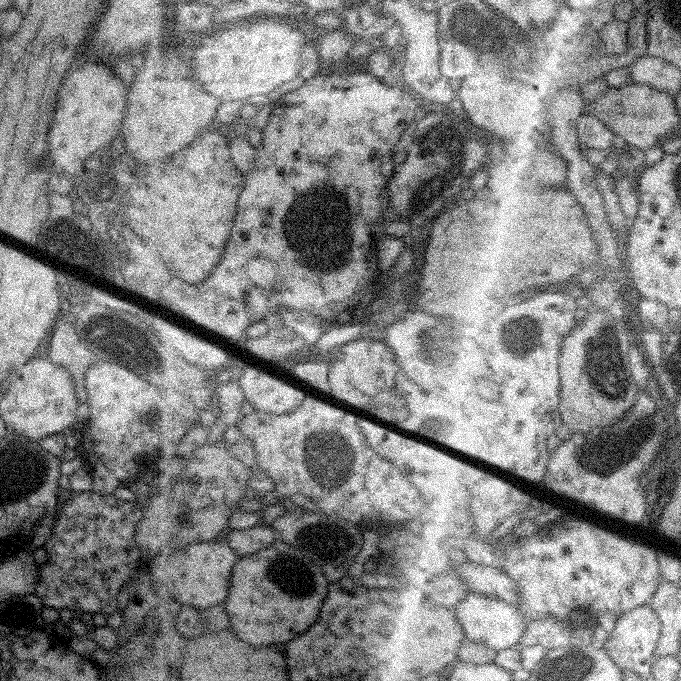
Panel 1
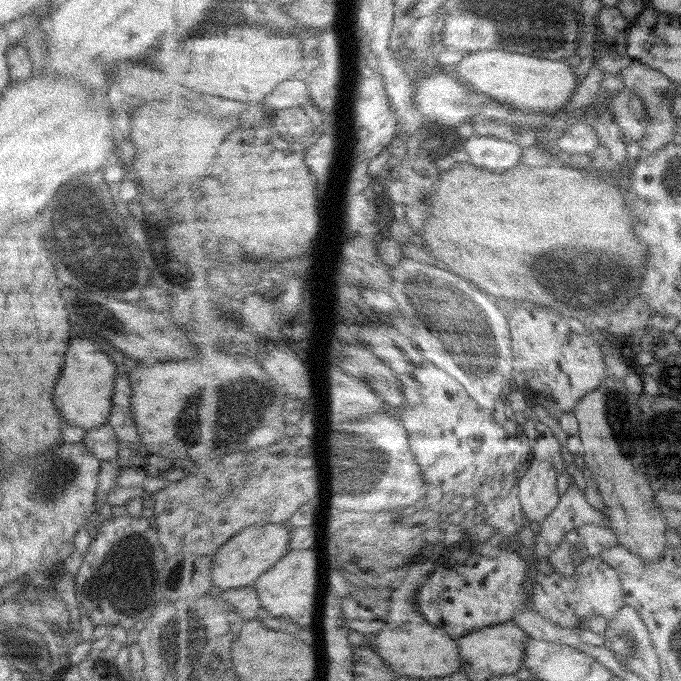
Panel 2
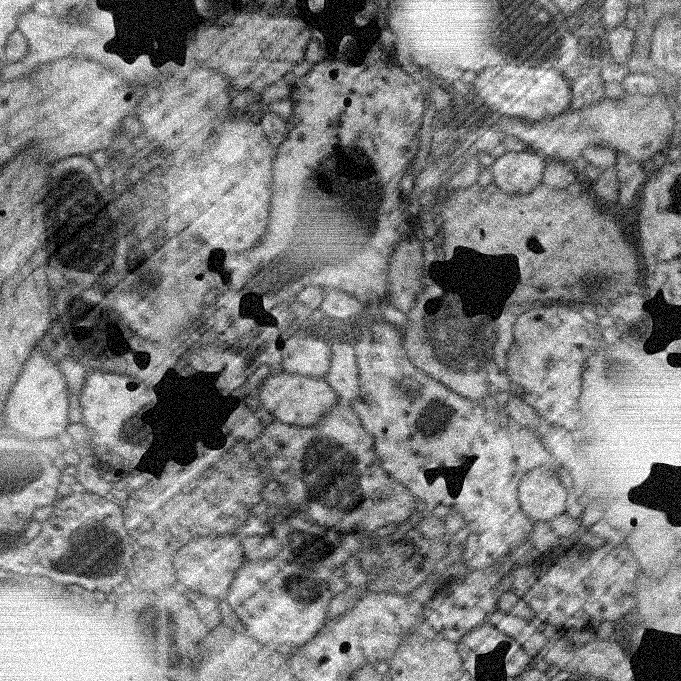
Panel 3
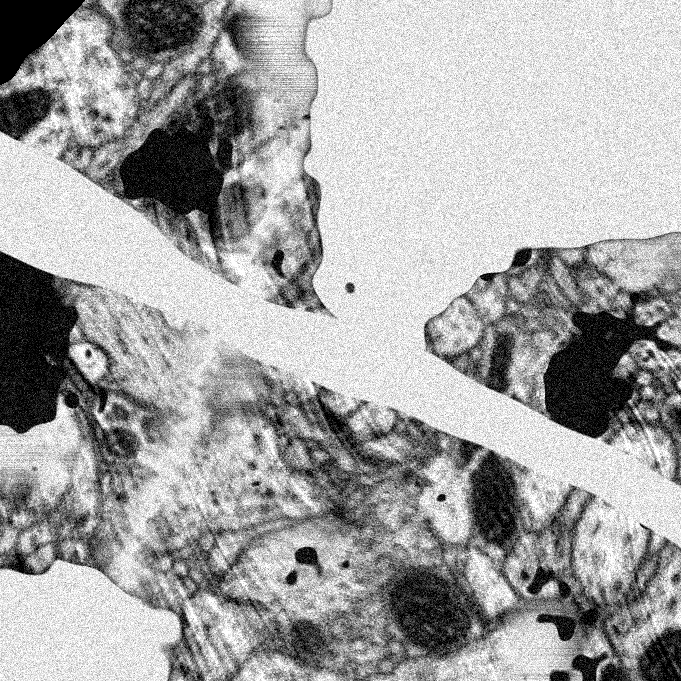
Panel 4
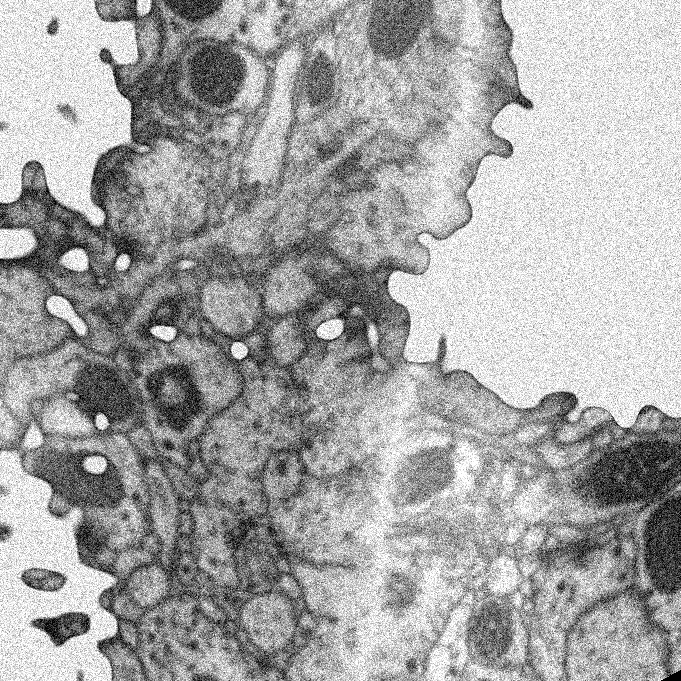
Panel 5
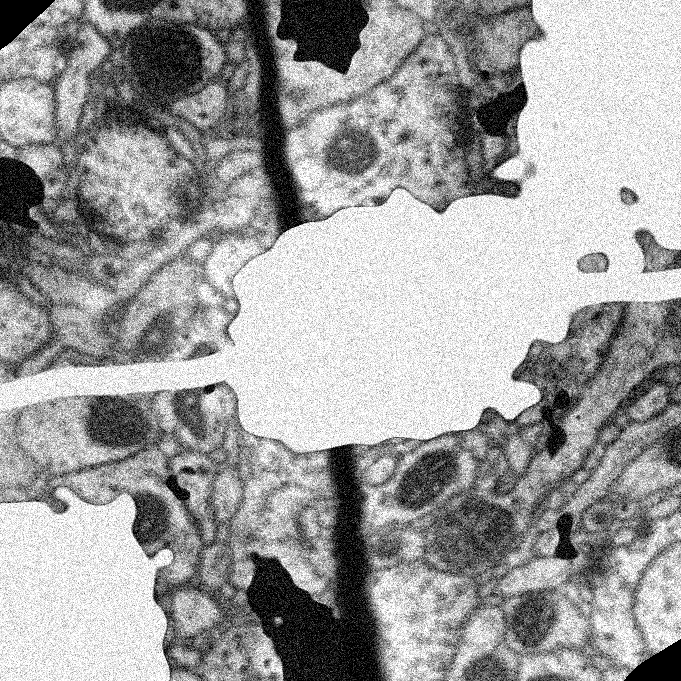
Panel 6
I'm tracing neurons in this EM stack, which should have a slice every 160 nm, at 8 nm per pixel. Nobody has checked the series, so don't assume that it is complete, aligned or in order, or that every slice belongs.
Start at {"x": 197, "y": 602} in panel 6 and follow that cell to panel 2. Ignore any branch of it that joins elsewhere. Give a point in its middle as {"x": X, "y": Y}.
{"x": 499, "y": 651}

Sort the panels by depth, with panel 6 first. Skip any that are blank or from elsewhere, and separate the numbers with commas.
6, 5, 4, 1, 3, 2

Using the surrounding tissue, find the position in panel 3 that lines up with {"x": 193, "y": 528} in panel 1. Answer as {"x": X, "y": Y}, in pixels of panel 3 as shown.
{"x": 187, "y": 528}

